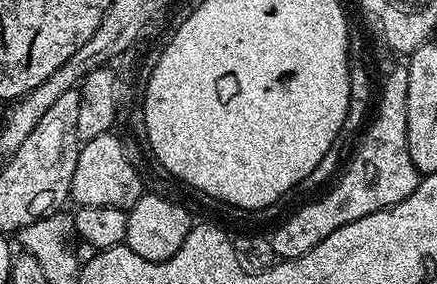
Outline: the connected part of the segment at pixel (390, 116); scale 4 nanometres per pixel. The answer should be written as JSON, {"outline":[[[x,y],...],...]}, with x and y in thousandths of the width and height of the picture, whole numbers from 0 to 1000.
{"outline":[[[913,225],[906,246],[888,254],[876,306],[870,317],[865,306],[863,370],[847,419],[849,447],[844,430],[828,461],[831,489],[824,493],[812,546],[796,563],[776,644],[741,697],[689,729],[668,768],[652,771],[629,813],[618,813],[616,835],[632,912],[698,901],[698,887],[725,873],[725,859],[735,859],[744,831],[762,831],[771,803],[789,803],[789,789],[808,789],[808,775],[826,775],[826,761],[844,761],[865,739],[906,725],[918,718],[918,704],[945,690],[963,616],[936,549],[927,408],[927,366],[934,352],[936,254],[929,229]]]}

